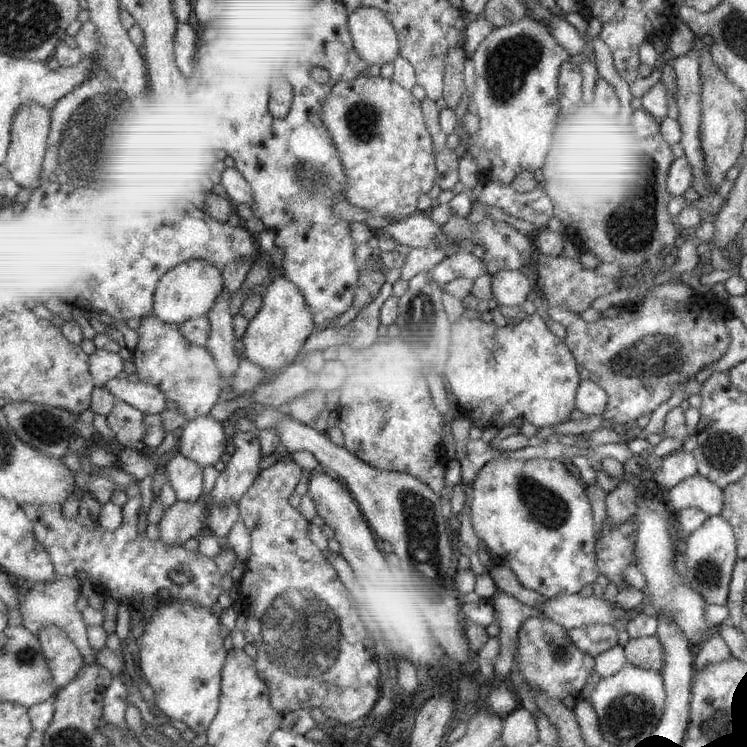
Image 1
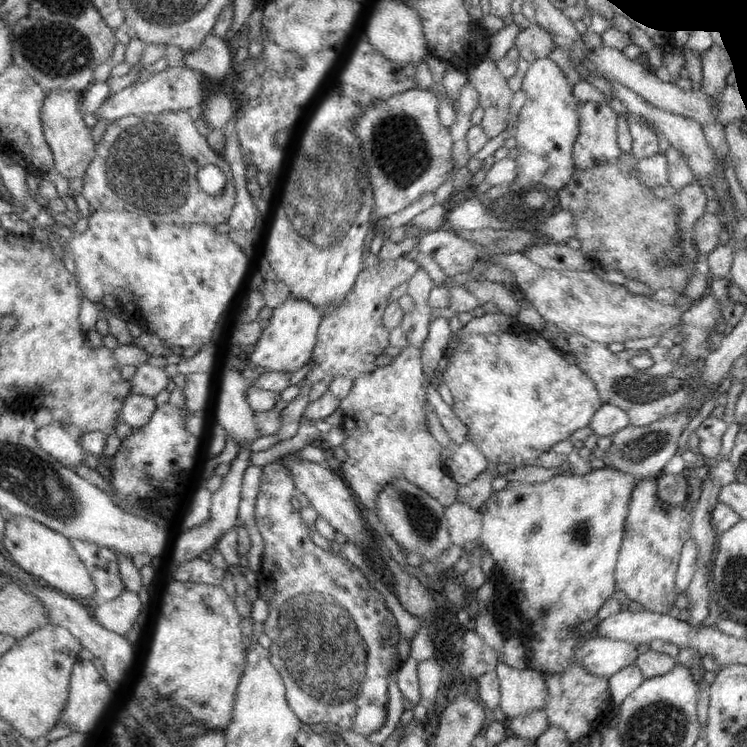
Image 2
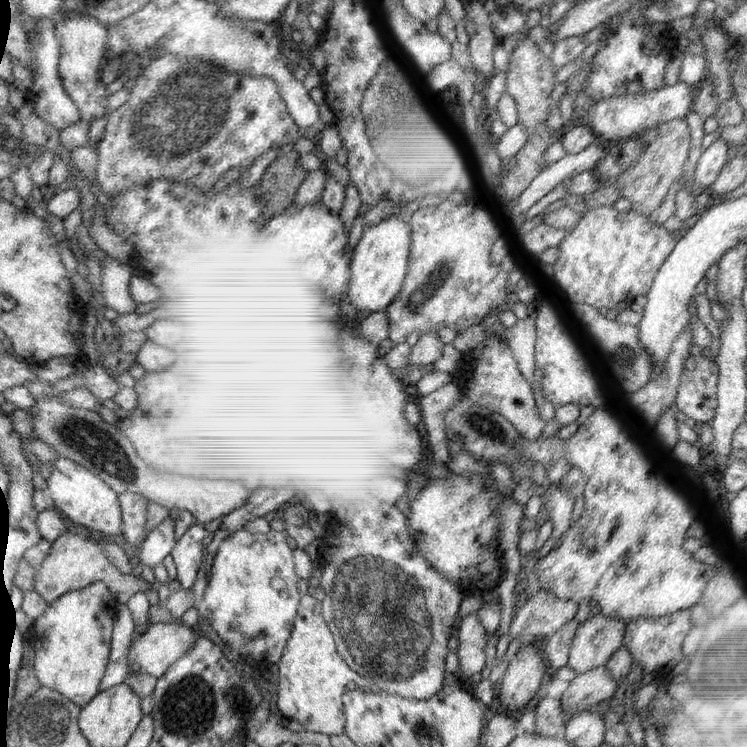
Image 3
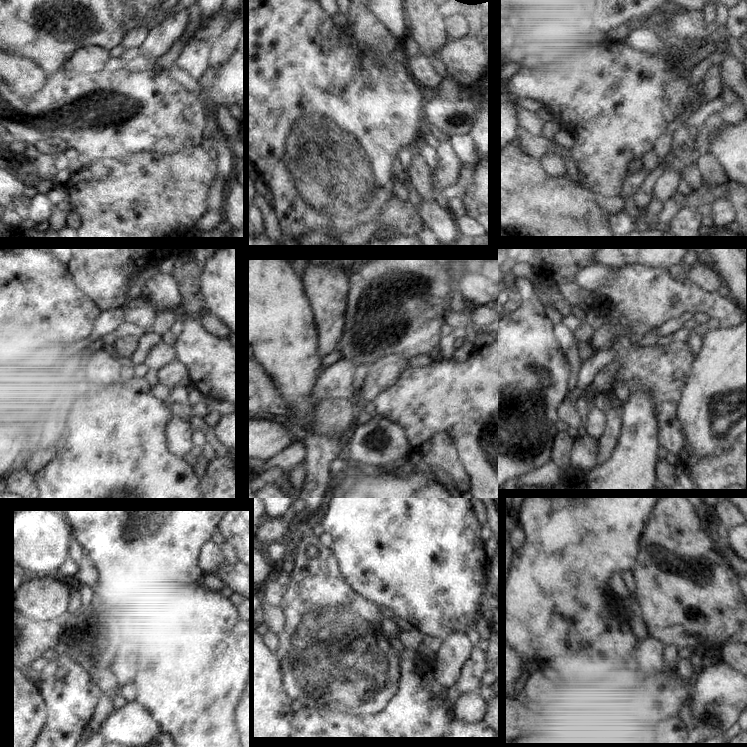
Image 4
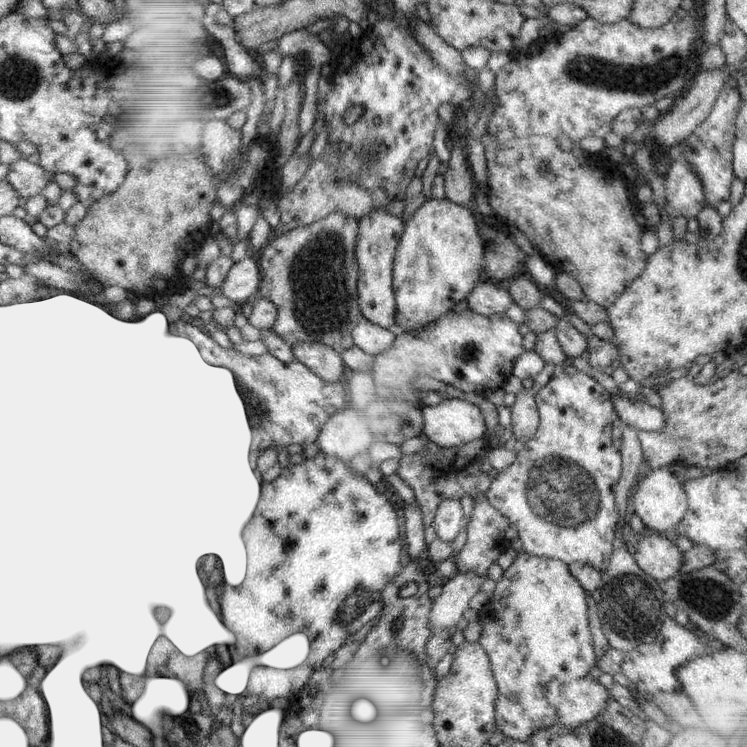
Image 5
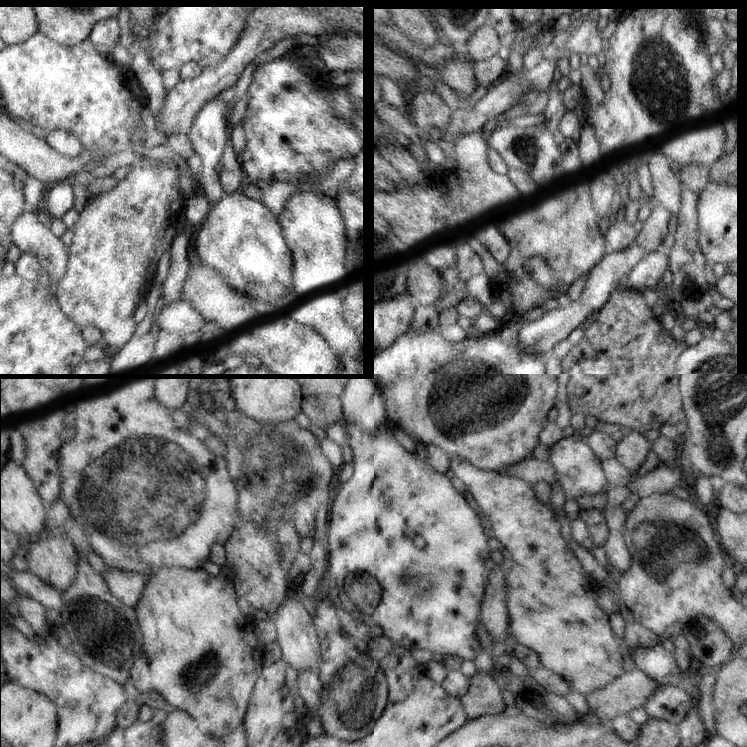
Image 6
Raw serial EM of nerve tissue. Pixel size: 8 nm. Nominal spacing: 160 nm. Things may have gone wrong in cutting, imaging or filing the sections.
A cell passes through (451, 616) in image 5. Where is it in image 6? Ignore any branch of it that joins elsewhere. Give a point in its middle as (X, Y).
(294, 630)

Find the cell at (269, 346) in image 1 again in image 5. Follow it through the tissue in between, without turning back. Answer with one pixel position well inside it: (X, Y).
(378, 236)

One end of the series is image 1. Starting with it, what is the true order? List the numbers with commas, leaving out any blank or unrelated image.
1, 2, 3, 4, 5, 6

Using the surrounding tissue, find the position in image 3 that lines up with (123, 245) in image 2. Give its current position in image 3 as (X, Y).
(123, 205)

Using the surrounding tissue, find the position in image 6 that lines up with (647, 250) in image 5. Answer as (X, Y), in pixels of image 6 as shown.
(58, 279)

